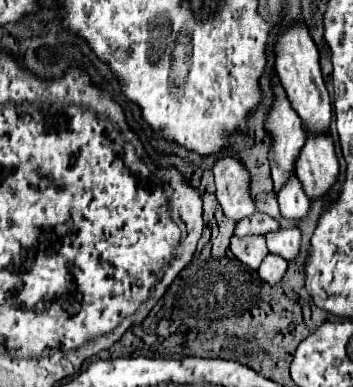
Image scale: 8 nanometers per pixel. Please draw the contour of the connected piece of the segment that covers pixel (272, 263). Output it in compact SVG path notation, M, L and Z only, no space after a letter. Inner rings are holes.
M269 253L265 259L263 259L263 265L259 267L259 277L271 285L275 285L277 281L281 281L281 277L285 275L285 269L287 269L287 261L283 261L283 257L275 255L275 253Z

